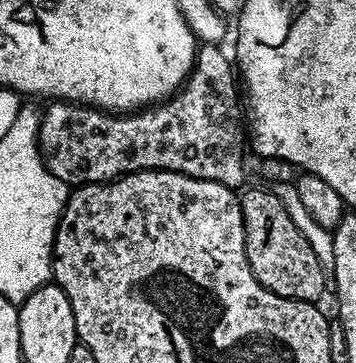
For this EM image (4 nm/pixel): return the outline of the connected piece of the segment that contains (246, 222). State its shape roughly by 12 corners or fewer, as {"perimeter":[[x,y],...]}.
{"perimeter":[[274,189],[239,199],[249,268],[269,292],[325,293],[321,260]]}

